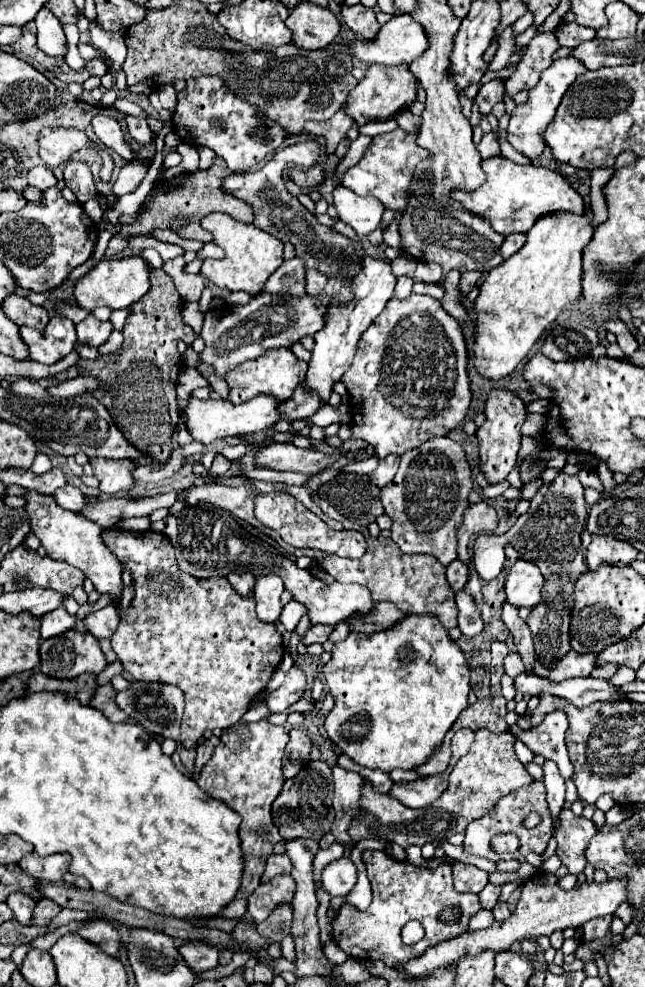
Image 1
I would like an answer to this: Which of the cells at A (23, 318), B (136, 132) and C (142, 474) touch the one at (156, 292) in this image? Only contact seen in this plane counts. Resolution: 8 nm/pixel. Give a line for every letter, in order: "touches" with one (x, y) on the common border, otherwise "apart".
A: apart
B: apart
C: touches (158, 463)

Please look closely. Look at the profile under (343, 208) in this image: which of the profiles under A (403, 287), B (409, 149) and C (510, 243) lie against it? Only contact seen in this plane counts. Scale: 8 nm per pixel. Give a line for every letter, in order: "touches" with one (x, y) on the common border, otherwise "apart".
A: apart
B: touches (363, 195)
C: apart

